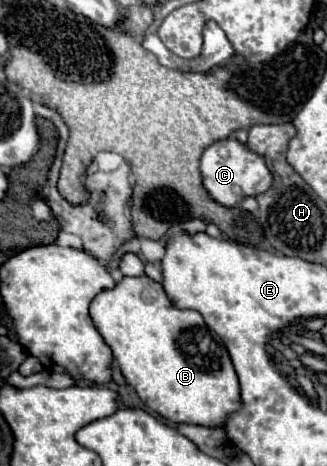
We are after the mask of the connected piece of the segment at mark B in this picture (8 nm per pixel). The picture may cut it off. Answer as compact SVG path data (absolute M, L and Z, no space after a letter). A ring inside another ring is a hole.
M146 275L124 277L114 289L100 291L90 303L94 327L114 353L124 379L136 389L140 399L158 415L174 423L196 423L206 427L224 425L226 417L240 407L238 377L220 337L204 323L202 315L192 309L174 307L162 285Z

